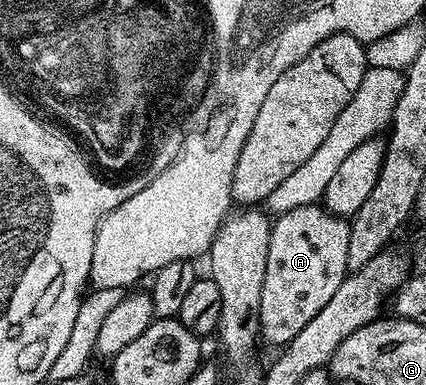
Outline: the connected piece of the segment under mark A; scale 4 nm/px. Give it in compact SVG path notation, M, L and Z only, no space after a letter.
M310 204L309 206L297 206L297 210L289 210L288 212L280 212L274 217L271 225L271 233L269 234L269 258L265 258L265 286L261 290L261 310L259 311L259 335L262 343L279 344L278 346L286 346L290 344L292 338L297 334L301 334L303 327L325 307L325 302L329 302L329 298L333 298L333 293L337 291L337 286L341 286L341 282L348 274L349 262L349 230L350 223L342 216L332 216L326 208L319 204Z

